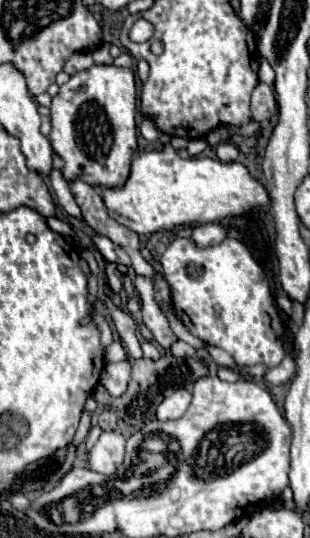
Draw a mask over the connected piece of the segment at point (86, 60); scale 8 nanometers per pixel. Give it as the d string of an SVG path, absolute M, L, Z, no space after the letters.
M78 52L78 54L74 54L74 56L66 62L64 72L76 74L76 72L80 72L80 70L90 68L92 64L94 64L94 62L92 62L92 54L90 54L90 52Z

